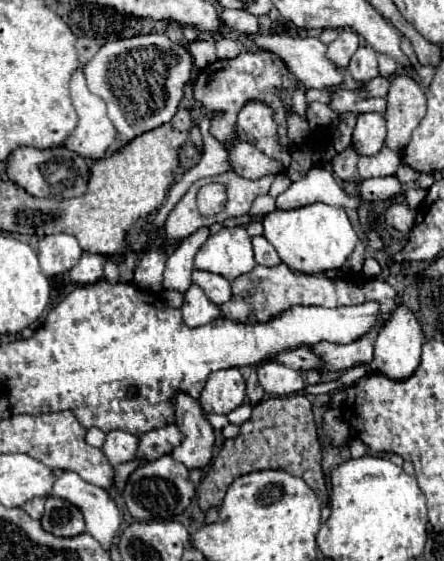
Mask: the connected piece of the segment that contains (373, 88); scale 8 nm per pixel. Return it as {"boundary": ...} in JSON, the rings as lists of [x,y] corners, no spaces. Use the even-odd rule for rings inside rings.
{"boundary":[[[376,76],[376,80],[368,80],[368,84],[362,84],[362,88],[366,88],[368,96],[380,98],[380,96],[386,96],[388,94],[390,80],[384,78],[384,76]]]}

